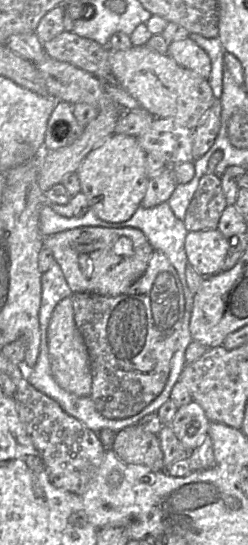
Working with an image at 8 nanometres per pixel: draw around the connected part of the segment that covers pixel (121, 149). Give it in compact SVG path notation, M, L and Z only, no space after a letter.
M113 134L99 144L82 161L76 173L90 210L98 218L111 223L129 220L146 194L150 182L147 169L147 154L137 138L124 134Z

